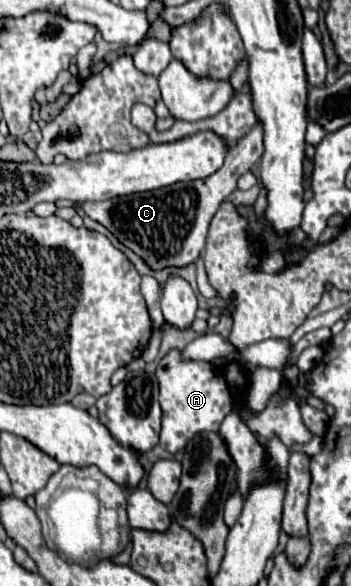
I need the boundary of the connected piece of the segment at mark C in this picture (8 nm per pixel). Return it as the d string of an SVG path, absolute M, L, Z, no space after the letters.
M258 123L248 135L244 135L236 147L226 155L224 165L206 179L196 179L188 183L174 183L170 187L122 195L98 203L82 203L84 213L102 223L110 233L128 249L132 249L150 269L160 271L166 267L188 267L192 265L200 251L204 249L206 233L210 221L222 201L236 189L238 177L248 173L264 151L262 143L262 123Z

